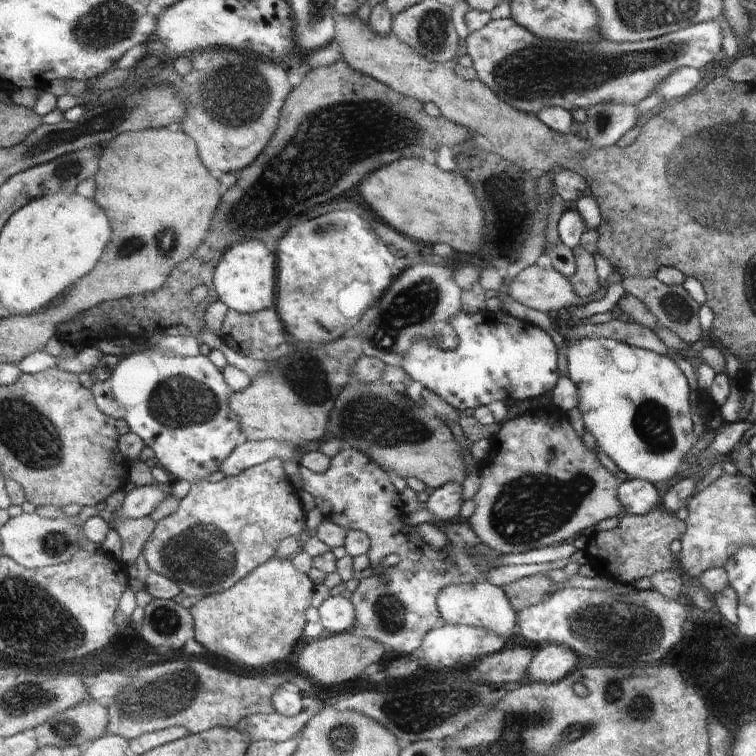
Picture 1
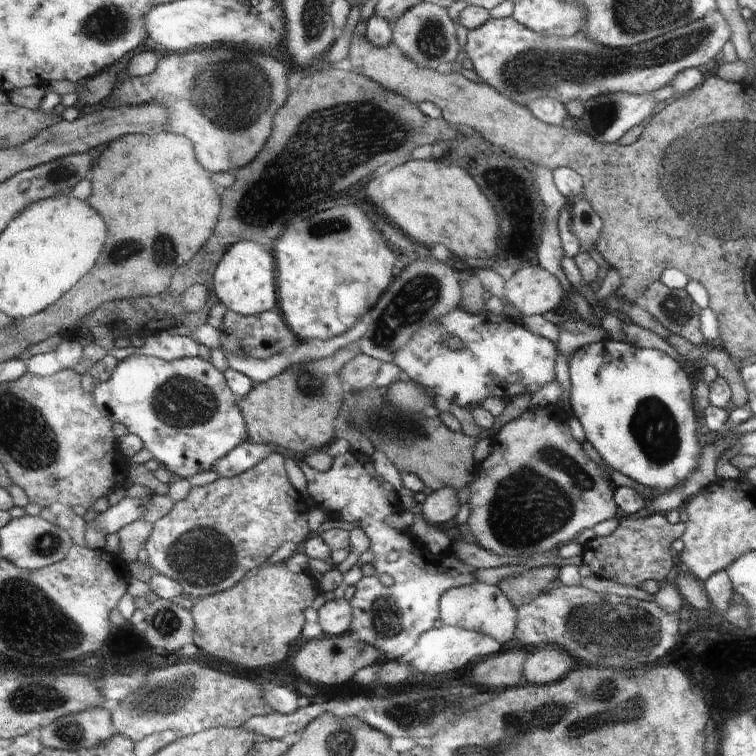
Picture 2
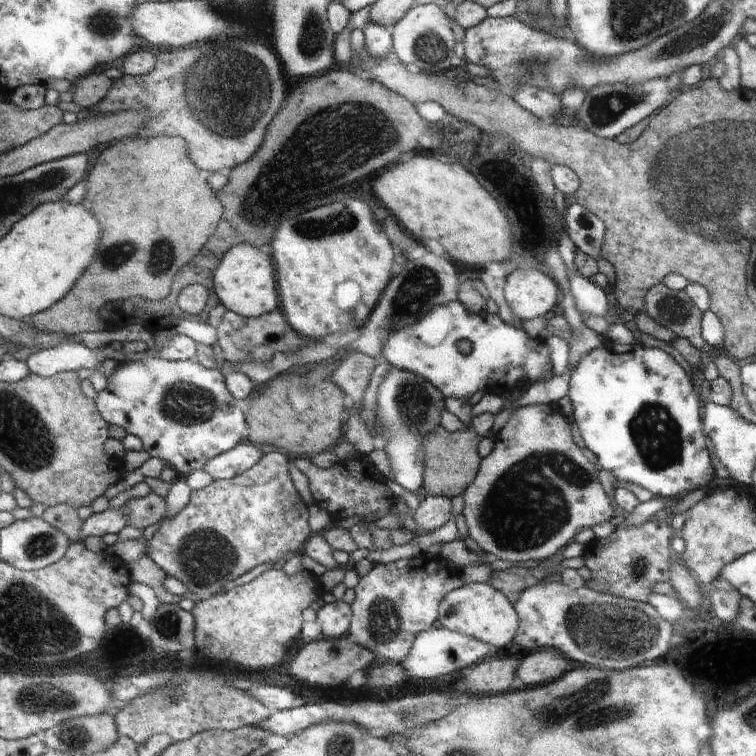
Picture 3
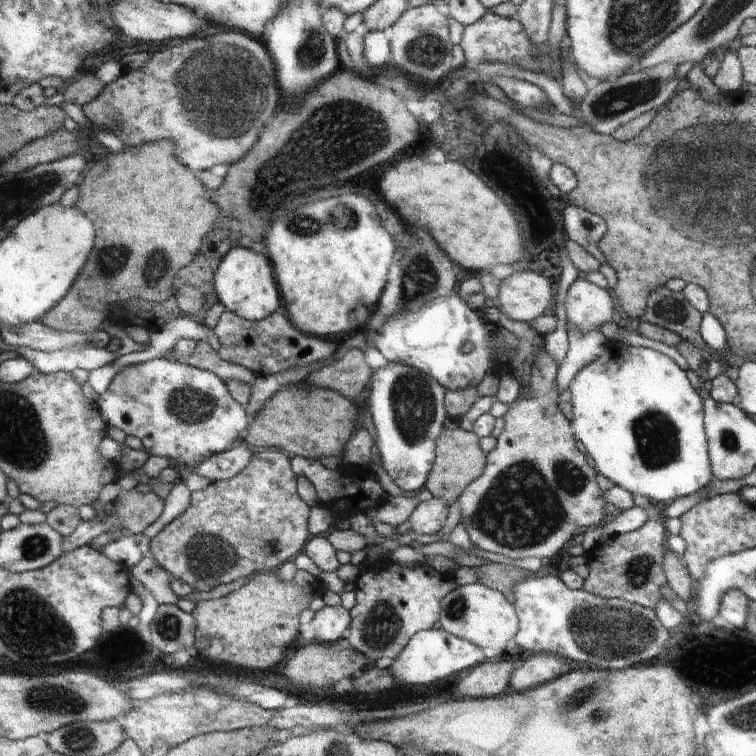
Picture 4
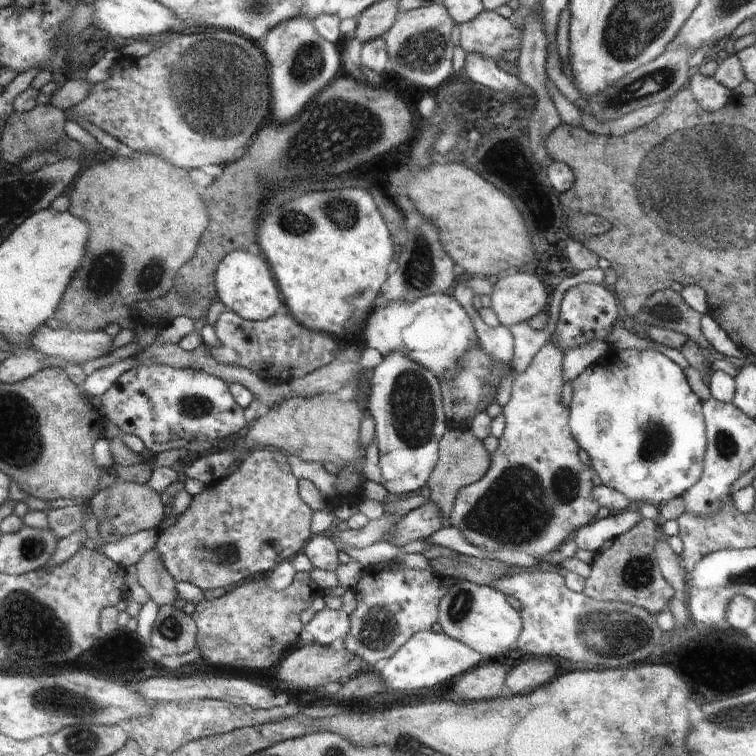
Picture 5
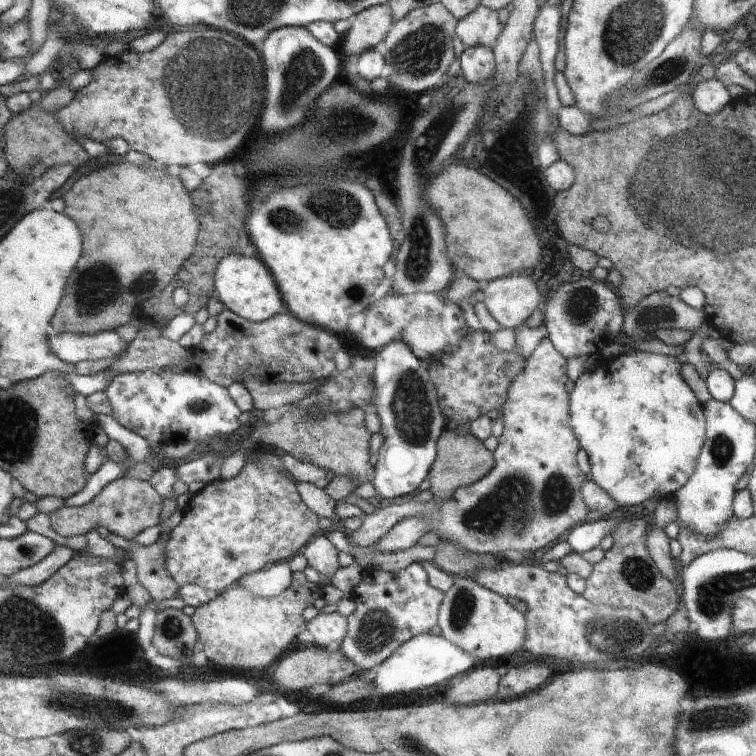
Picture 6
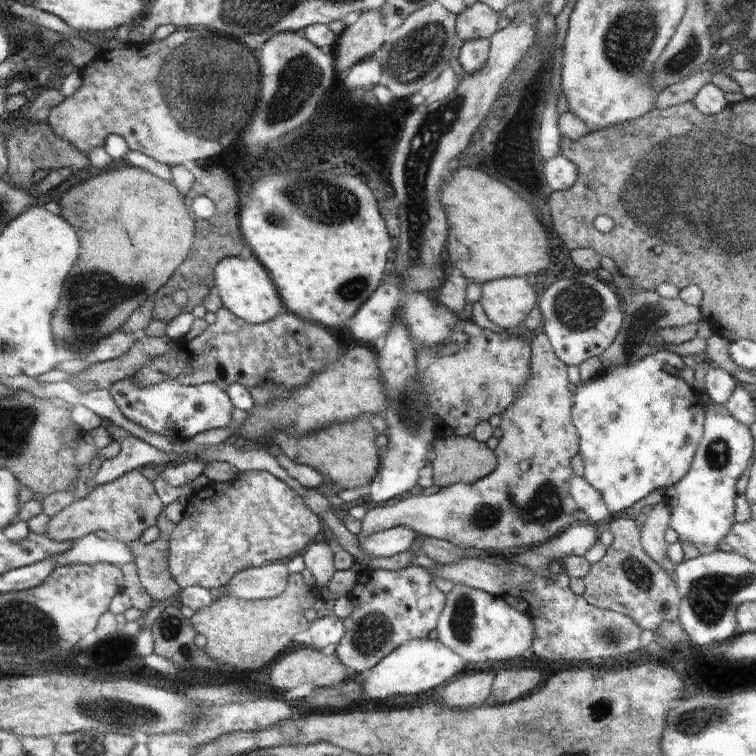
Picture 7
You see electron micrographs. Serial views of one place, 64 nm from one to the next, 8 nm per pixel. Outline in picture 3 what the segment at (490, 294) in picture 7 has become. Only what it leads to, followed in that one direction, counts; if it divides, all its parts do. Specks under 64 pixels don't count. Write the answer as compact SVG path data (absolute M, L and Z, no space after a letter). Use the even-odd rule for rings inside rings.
M510 269L505 279L504 296L520 320L544 316L558 300L558 286L538 269Z

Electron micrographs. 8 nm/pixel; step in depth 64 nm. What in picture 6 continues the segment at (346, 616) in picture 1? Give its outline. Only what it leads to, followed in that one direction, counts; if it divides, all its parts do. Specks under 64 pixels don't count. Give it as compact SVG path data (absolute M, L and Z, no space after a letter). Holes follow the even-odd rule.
M319 611L314 613L314 618L308 620L308 632L312 635L314 645L325 648L334 641L342 641L347 633L347 617L338 612L326 613Z

